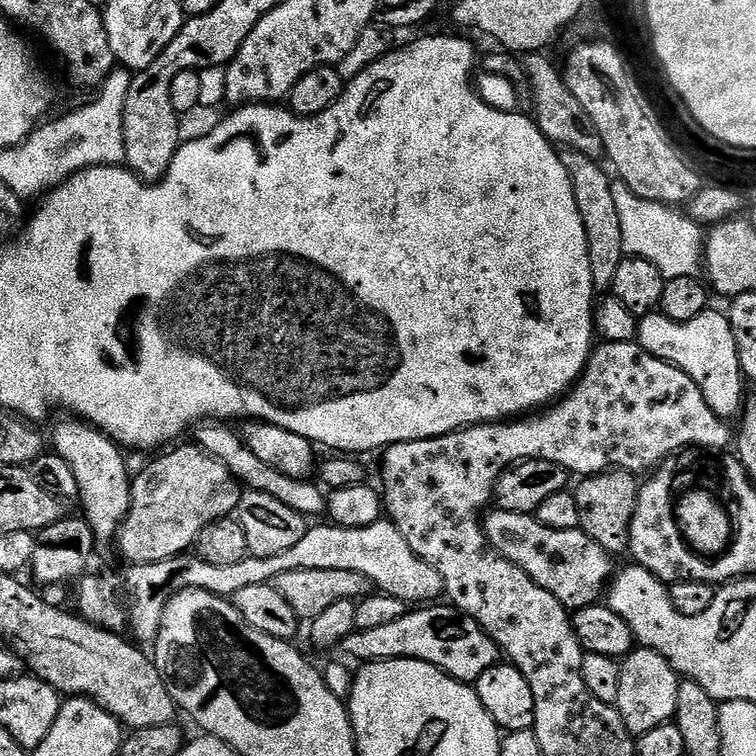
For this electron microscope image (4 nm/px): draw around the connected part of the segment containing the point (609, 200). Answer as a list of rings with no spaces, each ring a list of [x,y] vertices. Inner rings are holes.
[[[563,149],[560,152],[562,166],[566,166],[566,174],[570,174],[570,182],[574,186],[574,202],[578,202],[578,214],[582,214],[582,226],[586,226],[586,246],[590,254],[590,274],[597,293],[604,294],[609,291],[614,282],[614,274],[618,274],[618,266],[625,260],[622,246],[622,225],[618,218],[618,205],[614,203],[613,177],[604,173],[601,161],[594,156],[578,154],[578,150]]]

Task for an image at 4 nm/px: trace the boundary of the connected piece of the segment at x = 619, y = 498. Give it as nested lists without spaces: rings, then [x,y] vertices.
[[[609,470],[600,472],[597,476],[585,476],[574,488],[578,502],[578,518],[580,531],[585,532],[602,550],[610,554],[627,553],[630,548],[630,526],[634,518],[636,503],[640,497],[641,485],[636,484],[637,477],[631,472]]]

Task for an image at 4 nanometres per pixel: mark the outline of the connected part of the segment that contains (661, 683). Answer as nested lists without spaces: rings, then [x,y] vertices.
[[[637,647],[623,657],[620,673],[622,682],[618,685],[618,702],[614,707],[620,711],[622,722],[626,722],[633,737],[638,738],[669,723],[675,717],[681,677],[676,675],[666,658],[662,658],[662,654],[649,648]]]

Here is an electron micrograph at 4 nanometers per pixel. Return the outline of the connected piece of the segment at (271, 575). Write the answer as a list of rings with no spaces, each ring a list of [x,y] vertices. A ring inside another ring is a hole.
[[[382,518],[361,528],[340,528],[331,522],[320,523],[324,524],[317,528],[316,525],[309,527],[308,532],[302,534],[302,542],[290,546],[290,550],[285,553],[270,558],[258,558],[249,554],[234,566],[210,566],[210,562],[195,554],[185,554],[175,560],[164,560],[160,564],[129,567],[124,588],[128,591],[128,620],[132,623],[133,632],[131,635],[137,641],[155,641],[160,632],[160,619],[165,606],[165,601],[160,600],[160,591],[172,583],[176,583],[175,587],[180,590],[197,588],[213,592],[216,596],[232,598],[245,586],[272,584],[290,570],[354,570],[354,574],[365,576],[383,595],[398,598],[408,606],[428,606],[444,596],[442,574],[438,574],[434,566],[430,566],[425,560],[418,558],[414,550],[410,550],[410,542],[402,538],[391,520]]]

